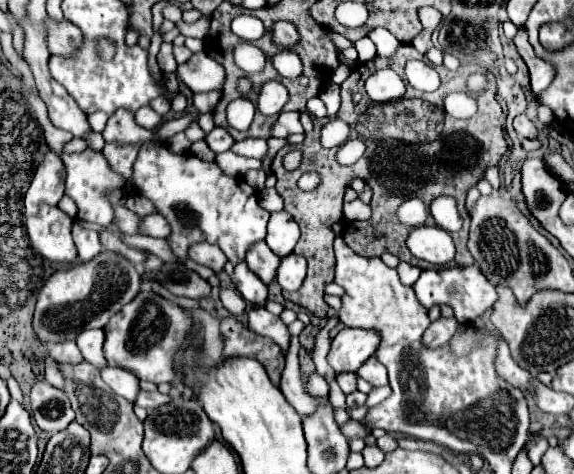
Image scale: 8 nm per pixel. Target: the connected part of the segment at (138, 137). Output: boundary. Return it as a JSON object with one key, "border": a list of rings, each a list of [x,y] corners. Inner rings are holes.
{"border":[[[116,111],[102,131],[104,139],[108,143],[122,143],[122,145],[134,145],[134,143],[146,143],[154,139],[154,131],[144,129],[134,123],[134,115],[128,111]]]}

